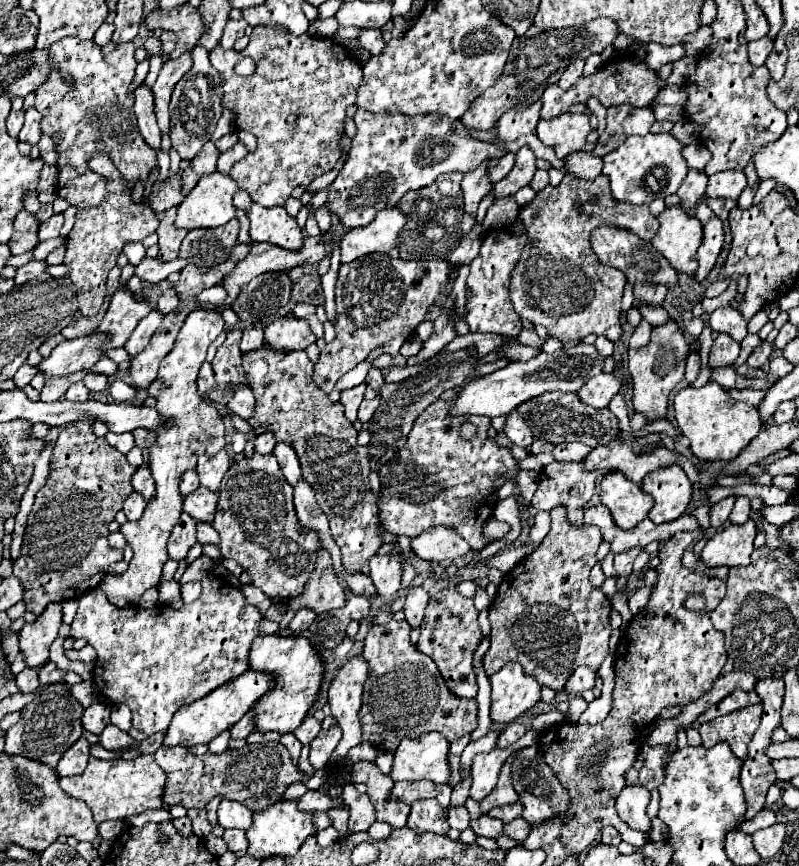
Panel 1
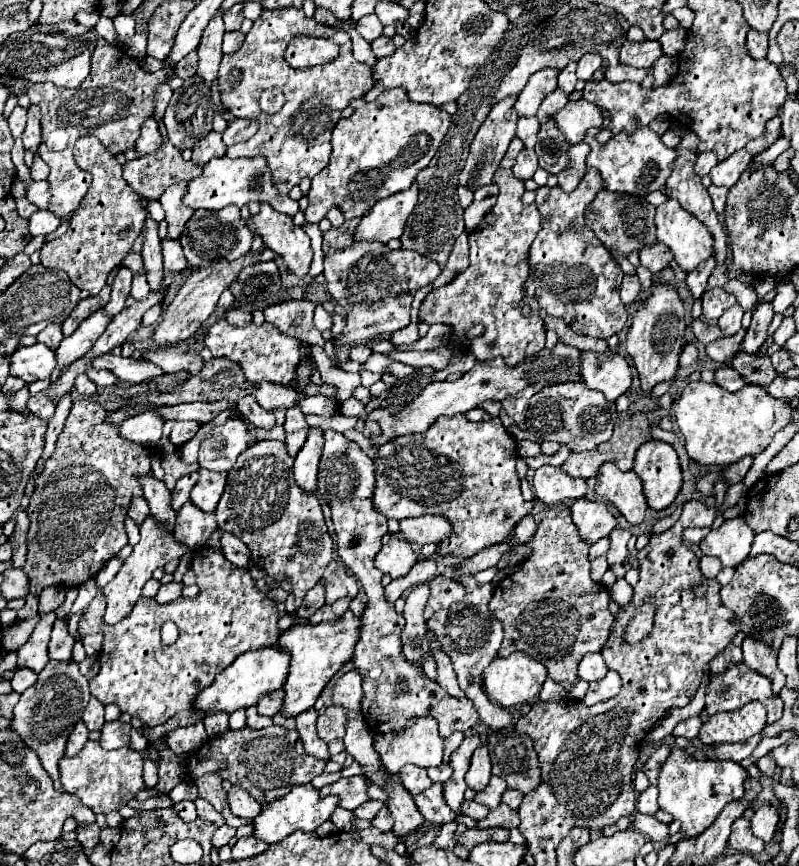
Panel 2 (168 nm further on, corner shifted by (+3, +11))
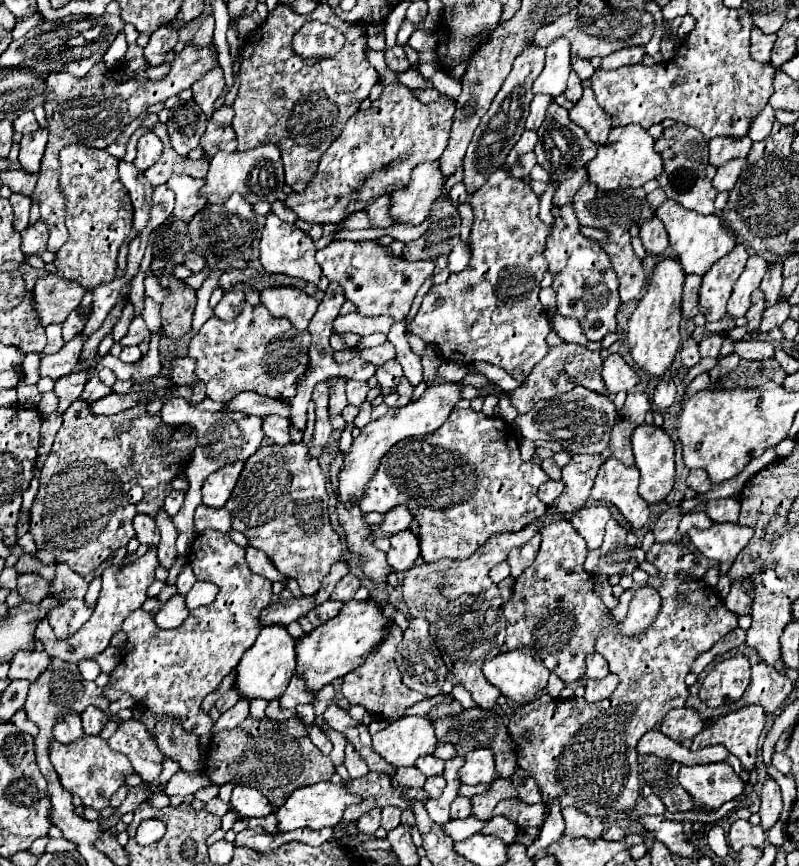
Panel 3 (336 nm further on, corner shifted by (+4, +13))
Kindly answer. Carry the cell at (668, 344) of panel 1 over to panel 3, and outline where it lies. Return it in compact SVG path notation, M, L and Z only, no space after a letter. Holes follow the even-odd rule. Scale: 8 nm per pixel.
M666 258L656 264L650 284L646 288L646 294L638 302L638 308L632 312L628 320L628 346L634 362L650 376L650 378L662 378L670 366L672 360L680 348L680 298L682 298L682 286L684 286L684 270L680 262Z

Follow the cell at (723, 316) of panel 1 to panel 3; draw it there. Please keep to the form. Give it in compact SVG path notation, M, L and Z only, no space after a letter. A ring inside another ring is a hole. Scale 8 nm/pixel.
M738 244L704 274L700 288L700 312L708 322L720 320L726 314L726 302L732 294L734 282L744 270L746 260L748 252Z

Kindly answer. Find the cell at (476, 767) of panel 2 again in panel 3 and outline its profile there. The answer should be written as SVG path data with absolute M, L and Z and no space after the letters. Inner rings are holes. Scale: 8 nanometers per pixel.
M476 748L470 750L464 756L464 766L460 768L460 780L462 784L490 784L496 778L496 770L494 770L494 762L492 762L494 754L490 748Z

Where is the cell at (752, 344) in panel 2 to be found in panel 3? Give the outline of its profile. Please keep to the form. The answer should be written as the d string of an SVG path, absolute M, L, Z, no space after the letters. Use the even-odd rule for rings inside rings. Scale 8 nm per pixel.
M776 262L766 272L766 276L762 278L762 284L760 284L760 290L766 294L766 306L772 306L778 302L780 288L782 288L782 264Z

